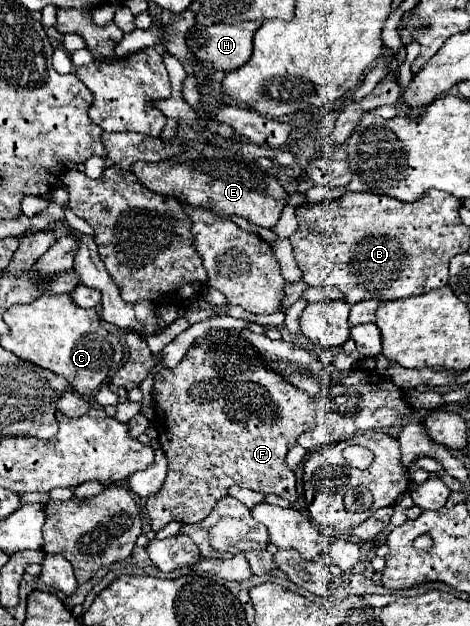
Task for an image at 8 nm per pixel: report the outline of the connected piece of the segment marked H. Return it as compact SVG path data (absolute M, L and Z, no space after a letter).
M247 21L247 23L233 23L233 25L217 23L211 27L193 25L187 33L187 47L191 49L197 61L211 63L213 69L235 71L249 61L251 51L253 51L253 35L257 27L261 27L261 21Z

